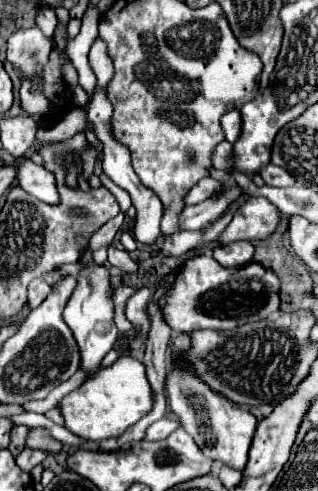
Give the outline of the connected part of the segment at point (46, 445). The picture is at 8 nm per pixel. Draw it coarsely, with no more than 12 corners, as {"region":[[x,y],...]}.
{"region":[[32,428],[28,434],[30,448],[42,448],[50,454],[64,446],[44,428]]}

